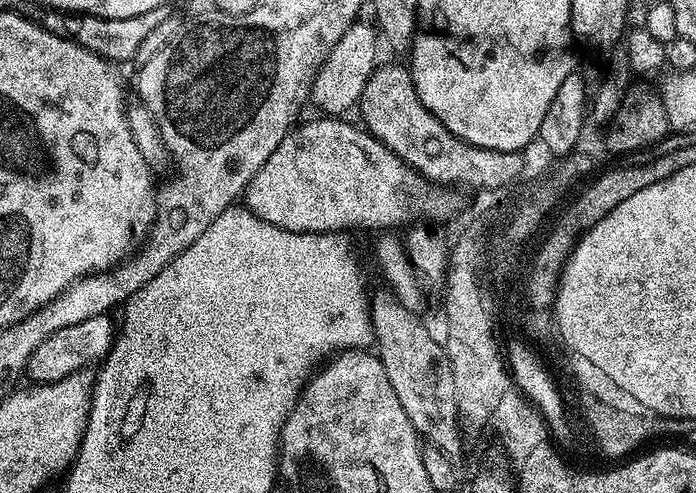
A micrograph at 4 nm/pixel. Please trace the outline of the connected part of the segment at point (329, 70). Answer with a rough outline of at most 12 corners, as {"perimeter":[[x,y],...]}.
{"perimeter":[[350,25],[312,83],[311,103],[340,118],[375,74],[378,32]]}

